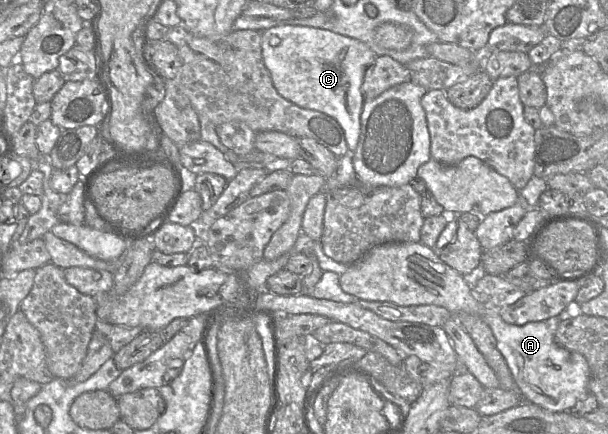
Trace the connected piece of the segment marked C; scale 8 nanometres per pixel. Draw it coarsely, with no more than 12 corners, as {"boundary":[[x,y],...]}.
{"boundary":[[330,30],[261,33],[277,92],[361,133],[377,55]]}

